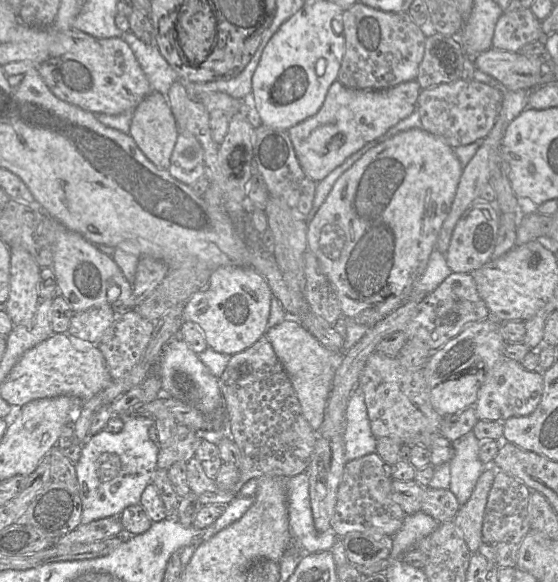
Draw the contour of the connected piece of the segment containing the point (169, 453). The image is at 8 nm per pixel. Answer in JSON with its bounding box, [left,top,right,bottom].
[157,429,203,470]

